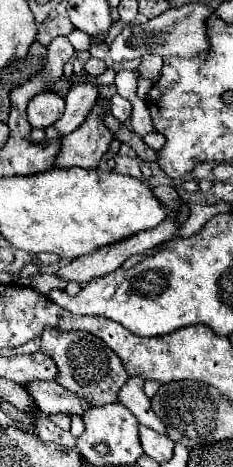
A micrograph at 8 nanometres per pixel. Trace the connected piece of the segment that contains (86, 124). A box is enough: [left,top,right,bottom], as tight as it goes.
[57,101,113,169]

